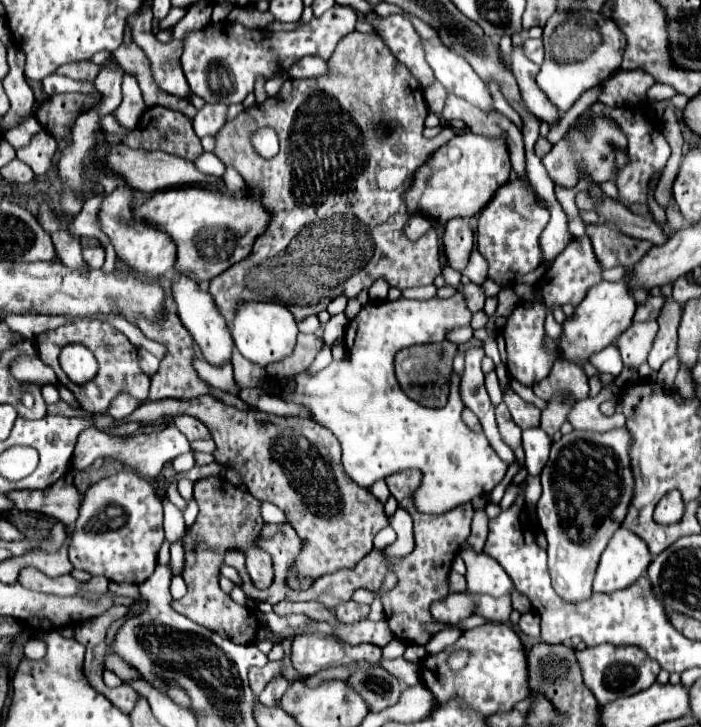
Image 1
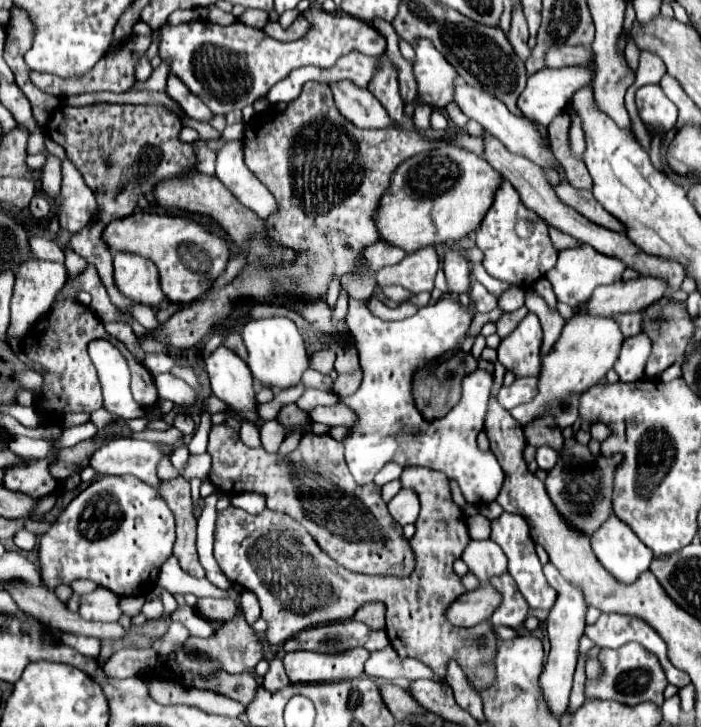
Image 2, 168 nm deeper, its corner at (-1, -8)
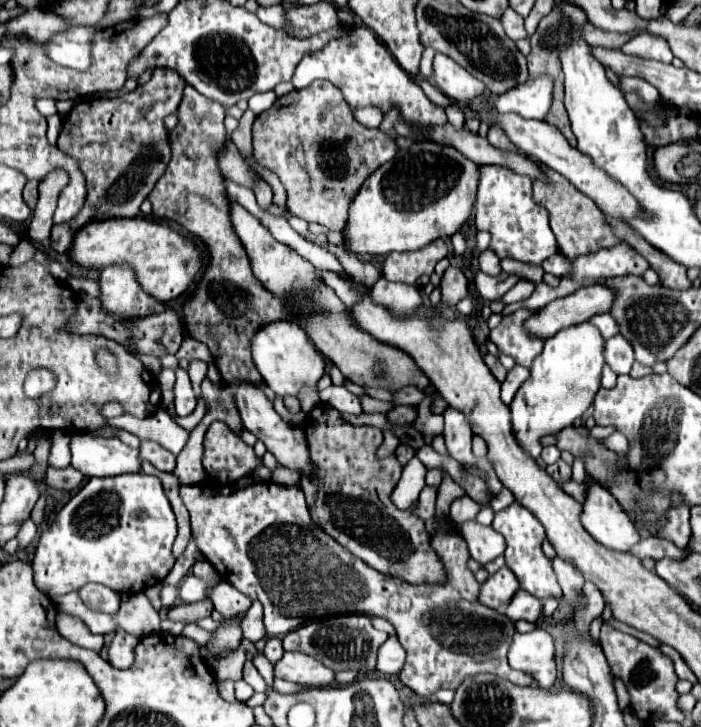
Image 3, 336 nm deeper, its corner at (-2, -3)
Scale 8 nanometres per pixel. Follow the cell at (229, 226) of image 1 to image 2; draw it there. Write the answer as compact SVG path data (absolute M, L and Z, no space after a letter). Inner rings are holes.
M135 211L125 219L109 223L103 239L115 251L127 251L151 259L159 269L159 281L165 297L181 305L193 303L205 295L231 259L231 245L227 239L213 233L207 225L181 215Z

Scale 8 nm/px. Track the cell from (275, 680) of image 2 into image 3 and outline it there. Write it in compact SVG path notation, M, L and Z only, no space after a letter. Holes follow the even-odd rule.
M270 638L268 644L266 644L266 648L264 648L264 656L274 664L274 662L278 662L282 658L282 654L284 654L282 640L280 638Z

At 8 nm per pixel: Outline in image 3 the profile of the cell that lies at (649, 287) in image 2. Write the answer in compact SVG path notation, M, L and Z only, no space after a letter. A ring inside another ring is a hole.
M588 286L580 288L566 298L558 298L544 308L530 314L524 330L532 338L550 338L558 330L564 330L574 324L582 324L596 314L604 314L610 310L614 300L614 292L604 286Z

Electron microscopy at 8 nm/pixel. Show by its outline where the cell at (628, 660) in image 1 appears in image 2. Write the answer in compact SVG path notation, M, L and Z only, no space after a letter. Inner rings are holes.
M627 643L619 649L601 649L597 655L603 673L597 679L587 679L585 699L613 699L627 705L653 701L663 705L663 689L667 685L659 659L639 643Z

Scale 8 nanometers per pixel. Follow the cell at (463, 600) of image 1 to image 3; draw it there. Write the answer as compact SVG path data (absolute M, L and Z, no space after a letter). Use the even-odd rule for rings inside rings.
M502 566L496 574L492 574L480 590L478 600L490 608L498 608L502 610L510 598L518 592L518 578L514 578L514 574L510 574L510 570L506 570L506 566Z

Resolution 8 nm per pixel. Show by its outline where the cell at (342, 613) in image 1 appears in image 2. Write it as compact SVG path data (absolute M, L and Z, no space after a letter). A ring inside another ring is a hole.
M349 619L341 623L307 627L285 641L285 651L327 651L339 653L351 647L365 647L377 651L389 645L385 629L371 629L369 625Z

